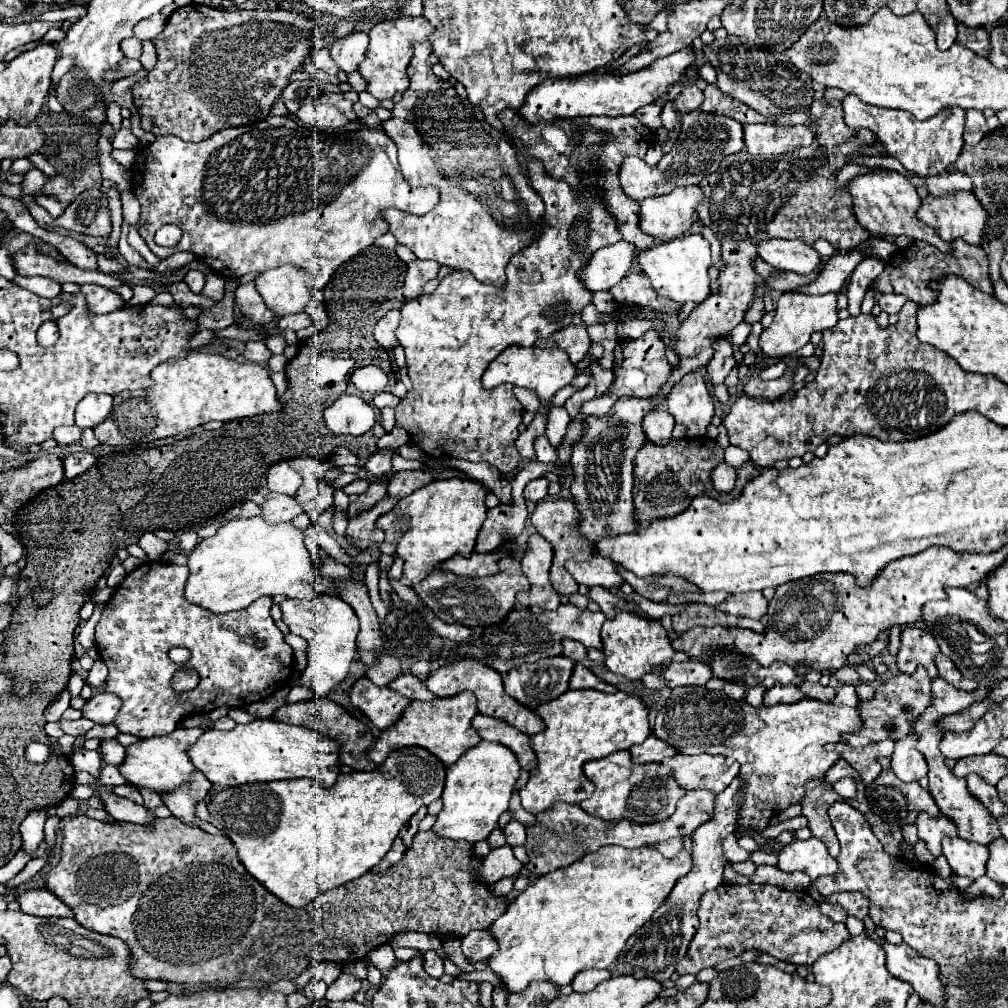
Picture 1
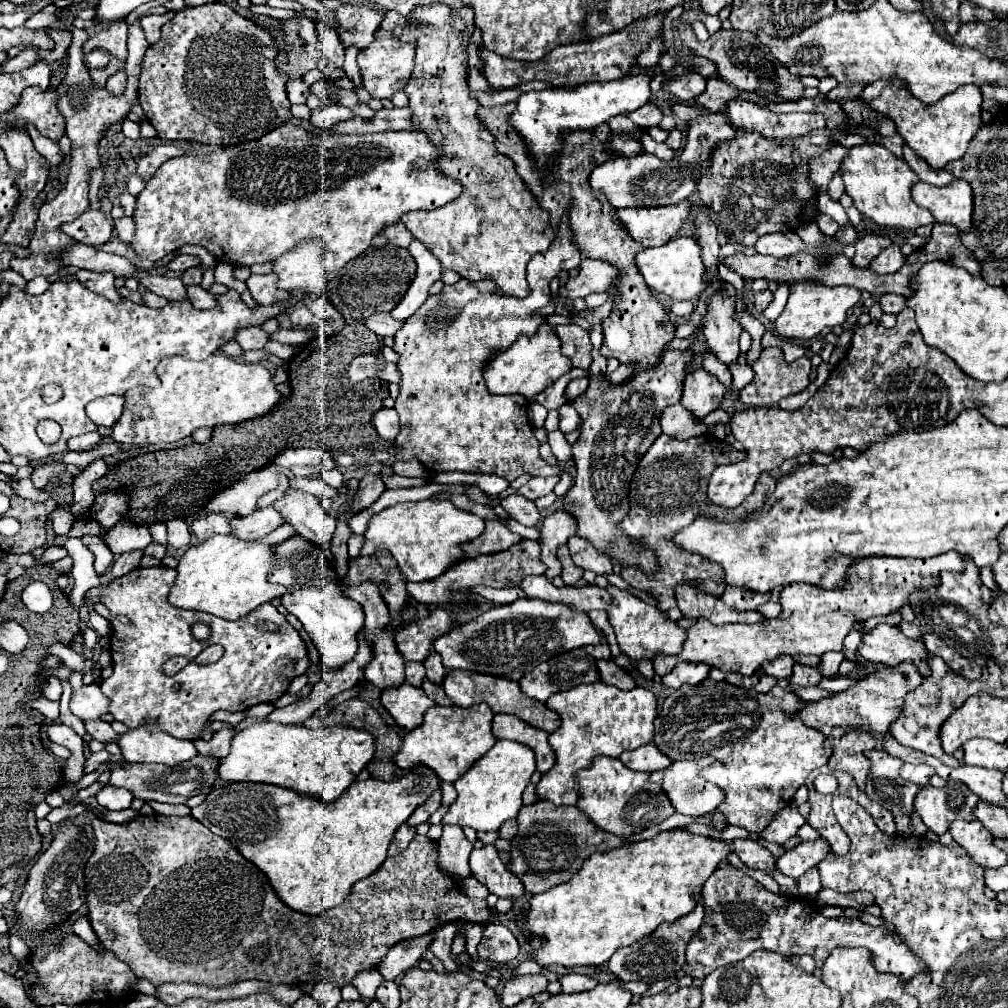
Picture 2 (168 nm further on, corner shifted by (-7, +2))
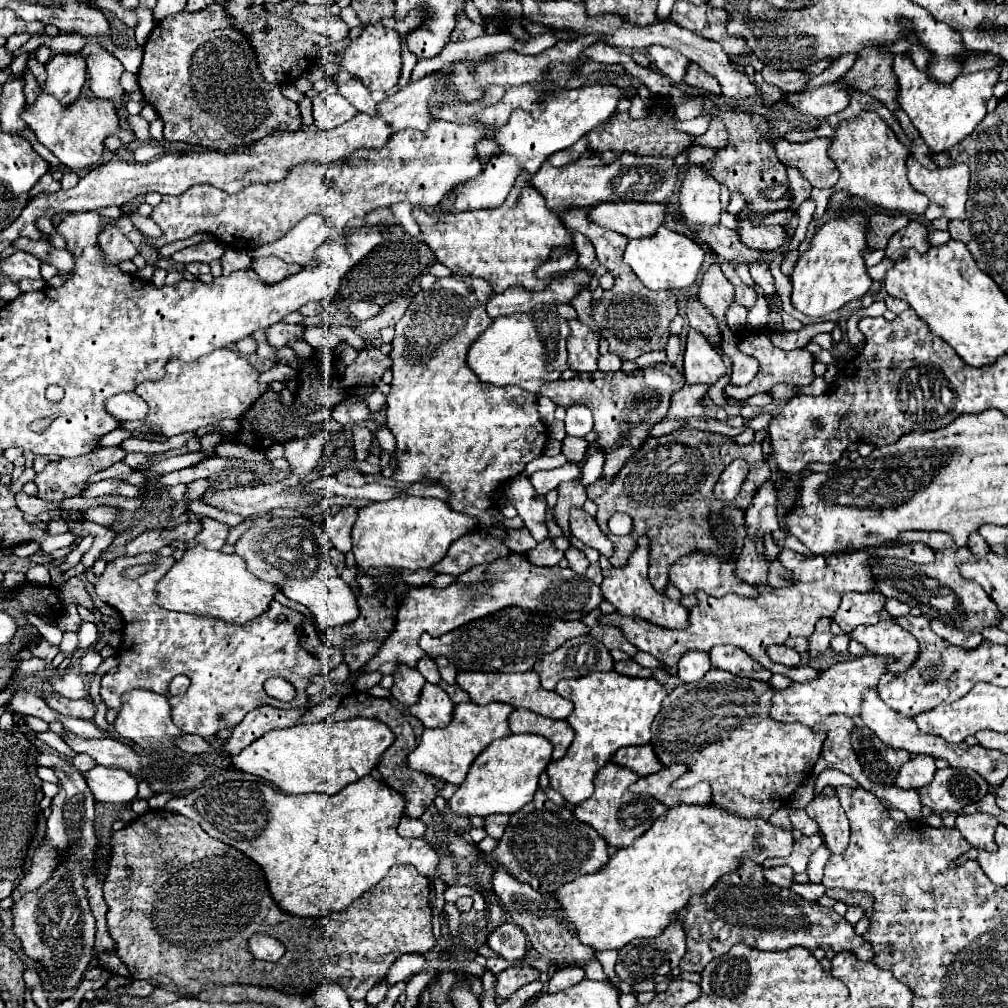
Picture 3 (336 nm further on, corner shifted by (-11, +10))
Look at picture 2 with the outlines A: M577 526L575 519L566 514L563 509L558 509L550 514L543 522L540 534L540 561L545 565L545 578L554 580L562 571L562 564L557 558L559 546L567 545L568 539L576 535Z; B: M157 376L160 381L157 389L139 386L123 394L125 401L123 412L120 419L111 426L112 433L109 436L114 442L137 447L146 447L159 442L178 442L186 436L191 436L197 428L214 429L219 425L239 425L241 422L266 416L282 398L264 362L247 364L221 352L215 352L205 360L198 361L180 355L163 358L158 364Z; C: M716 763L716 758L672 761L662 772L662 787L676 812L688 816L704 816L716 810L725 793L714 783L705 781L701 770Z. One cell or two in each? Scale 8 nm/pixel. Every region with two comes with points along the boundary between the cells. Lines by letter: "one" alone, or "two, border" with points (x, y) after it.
A: one
B: one
C: one

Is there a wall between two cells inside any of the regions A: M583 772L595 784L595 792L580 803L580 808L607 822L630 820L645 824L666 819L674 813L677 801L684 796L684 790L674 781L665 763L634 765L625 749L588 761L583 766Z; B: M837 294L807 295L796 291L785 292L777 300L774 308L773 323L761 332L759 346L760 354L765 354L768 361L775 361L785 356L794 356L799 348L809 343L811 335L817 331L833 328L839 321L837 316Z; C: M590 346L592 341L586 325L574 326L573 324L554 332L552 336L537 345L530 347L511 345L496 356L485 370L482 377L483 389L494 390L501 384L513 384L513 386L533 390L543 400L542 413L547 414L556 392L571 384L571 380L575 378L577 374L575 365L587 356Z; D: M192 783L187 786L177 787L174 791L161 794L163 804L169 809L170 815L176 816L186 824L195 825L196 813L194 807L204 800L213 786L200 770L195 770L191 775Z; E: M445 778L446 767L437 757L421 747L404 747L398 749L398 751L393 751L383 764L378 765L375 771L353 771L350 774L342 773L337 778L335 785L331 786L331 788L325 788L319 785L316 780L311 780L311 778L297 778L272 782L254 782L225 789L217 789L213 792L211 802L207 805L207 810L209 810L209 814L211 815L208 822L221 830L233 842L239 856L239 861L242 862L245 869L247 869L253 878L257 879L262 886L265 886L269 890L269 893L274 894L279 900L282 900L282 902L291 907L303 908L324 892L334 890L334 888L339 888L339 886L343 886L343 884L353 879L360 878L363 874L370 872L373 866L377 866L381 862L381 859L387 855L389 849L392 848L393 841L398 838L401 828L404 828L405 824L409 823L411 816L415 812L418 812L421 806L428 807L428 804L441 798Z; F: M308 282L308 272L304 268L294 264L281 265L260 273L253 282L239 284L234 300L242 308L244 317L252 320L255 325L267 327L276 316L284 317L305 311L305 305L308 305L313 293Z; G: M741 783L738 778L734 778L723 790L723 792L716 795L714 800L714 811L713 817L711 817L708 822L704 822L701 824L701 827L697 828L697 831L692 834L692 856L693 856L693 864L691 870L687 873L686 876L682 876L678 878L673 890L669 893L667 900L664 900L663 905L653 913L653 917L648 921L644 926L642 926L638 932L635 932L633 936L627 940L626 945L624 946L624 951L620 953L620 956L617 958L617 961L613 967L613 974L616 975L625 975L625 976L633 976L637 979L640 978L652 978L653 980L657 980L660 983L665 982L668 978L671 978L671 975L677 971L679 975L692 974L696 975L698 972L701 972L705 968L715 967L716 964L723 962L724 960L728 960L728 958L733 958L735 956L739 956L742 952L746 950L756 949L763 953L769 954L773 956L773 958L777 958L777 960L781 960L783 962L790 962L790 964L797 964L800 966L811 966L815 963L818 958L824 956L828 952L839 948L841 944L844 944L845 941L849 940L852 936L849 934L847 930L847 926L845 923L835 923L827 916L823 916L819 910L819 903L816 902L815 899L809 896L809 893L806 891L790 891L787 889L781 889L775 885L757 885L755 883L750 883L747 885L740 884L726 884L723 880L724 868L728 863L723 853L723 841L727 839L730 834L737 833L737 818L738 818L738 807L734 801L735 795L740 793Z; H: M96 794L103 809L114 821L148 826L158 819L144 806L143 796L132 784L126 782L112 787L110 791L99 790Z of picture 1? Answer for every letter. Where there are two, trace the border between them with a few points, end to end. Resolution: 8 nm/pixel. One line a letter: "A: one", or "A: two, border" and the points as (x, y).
A: one
B: one
C: two, border (536, 345), (544, 348), (557, 347), (561, 349), (574, 365)
D: one
E: one
F: two, border (254, 280), (256, 290), (262, 297), (263, 302), (276, 315)
G: two, border (723, 883), (709, 889), (699, 899), (699, 924), (684, 955), (676, 963), (676, 970)
H: two, border (112, 790), (118, 795), (143, 805)

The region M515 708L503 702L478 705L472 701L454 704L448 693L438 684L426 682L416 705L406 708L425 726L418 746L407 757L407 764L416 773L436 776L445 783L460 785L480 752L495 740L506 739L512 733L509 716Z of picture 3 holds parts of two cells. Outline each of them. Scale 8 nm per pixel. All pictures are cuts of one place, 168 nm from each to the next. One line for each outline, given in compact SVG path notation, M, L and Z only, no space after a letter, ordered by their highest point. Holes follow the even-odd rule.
M426 682L416 705L406 708L425 728L445 728L452 723L455 704L438 684Z
M472 701L456 704L452 723L445 728L427 728L421 734L418 746L407 757L407 764L416 773L436 776L445 783L460 785L480 752L495 740L506 739L512 733L509 716L515 708L503 702L478 705Z

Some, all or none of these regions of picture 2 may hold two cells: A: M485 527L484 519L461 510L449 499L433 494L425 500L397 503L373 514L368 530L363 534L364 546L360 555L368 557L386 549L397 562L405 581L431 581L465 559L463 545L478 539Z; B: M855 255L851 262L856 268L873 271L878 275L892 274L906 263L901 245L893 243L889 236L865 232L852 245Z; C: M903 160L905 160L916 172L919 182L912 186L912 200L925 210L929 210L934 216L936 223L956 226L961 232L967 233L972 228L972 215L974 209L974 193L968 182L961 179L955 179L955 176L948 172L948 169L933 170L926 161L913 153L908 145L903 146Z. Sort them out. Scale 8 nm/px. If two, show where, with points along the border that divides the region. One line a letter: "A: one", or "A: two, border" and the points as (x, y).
A: one
B: two, border (893, 243), (882, 249), (869, 262), (868, 267)
C: two, border (955, 179), (941, 186), (920, 181)

